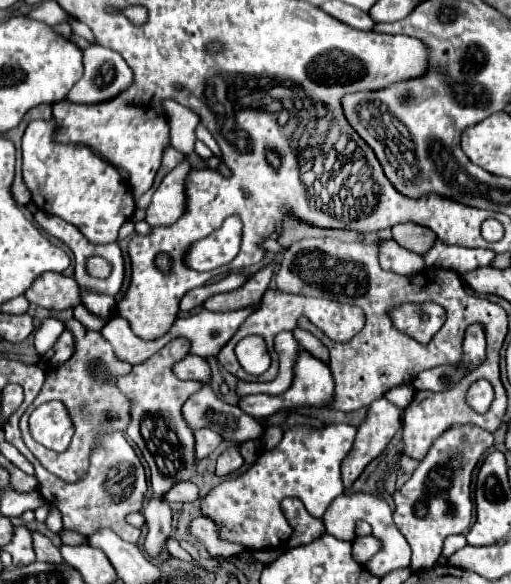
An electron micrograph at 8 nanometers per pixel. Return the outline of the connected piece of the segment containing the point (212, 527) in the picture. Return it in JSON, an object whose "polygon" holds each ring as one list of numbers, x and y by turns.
{"polygon":[[198,517,198,519,194,519,192,525,190,525,190,531,206,545,206,549,212,555,230,557,230,555,238,555,238,553,246,551,244,545,240,545,240,543,224,541,220,537,220,527,210,517]]}

